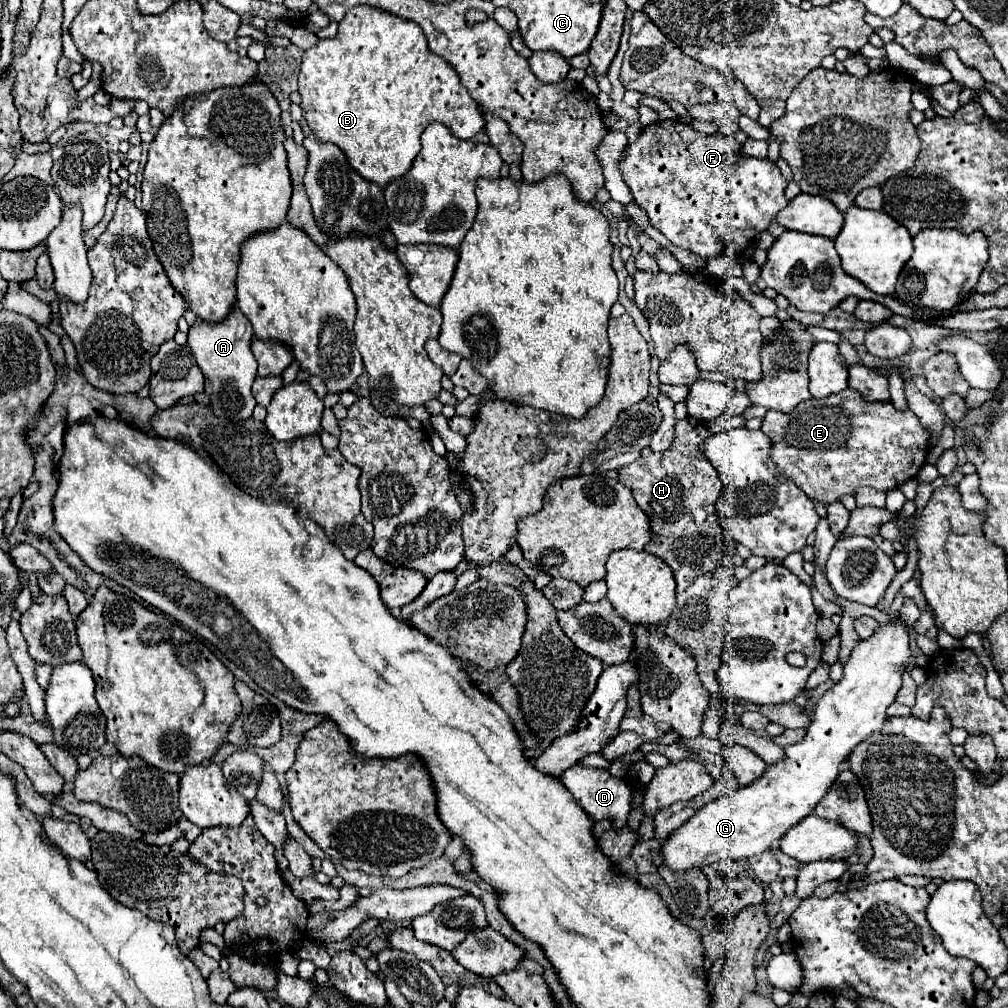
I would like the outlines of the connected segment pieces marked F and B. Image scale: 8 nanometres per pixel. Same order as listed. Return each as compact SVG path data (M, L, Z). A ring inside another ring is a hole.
M665 120L643 128L637 142L627 146L619 170L633 192L635 204L647 212L651 226L665 234L673 244L691 250L701 258L713 258L723 252L733 258L745 252L755 242L755 236L767 230L769 222L789 202L785 198L787 180L781 176L779 168L767 158L739 156L739 148L741 146L733 136L707 136L679 120Z
M373 6L351 8L339 22L335 38L319 40L313 48L303 52L299 94L303 98L303 116L313 128L313 134L321 142L337 144L349 158L349 164L363 178L379 186L385 186L409 170L421 150L419 136L431 122L445 124L457 138L473 138L485 128L485 118L477 110L477 102L461 84L455 68L441 56L429 52L423 30L411 20L391 16L391 12Z

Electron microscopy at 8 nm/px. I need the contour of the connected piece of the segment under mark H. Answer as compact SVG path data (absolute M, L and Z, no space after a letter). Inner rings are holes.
M685 418L677 422L669 450L637 458L619 468L619 482L631 488L633 498L651 522L653 536L645 544L645 550L663 558L673 568L677 590L685 590L697 576L713 572L729 552L715 516L721 480L699 448L707 438L709 430L701 420Z

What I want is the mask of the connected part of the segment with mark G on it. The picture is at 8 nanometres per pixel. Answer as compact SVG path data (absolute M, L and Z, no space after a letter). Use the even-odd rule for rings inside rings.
M897 618L895 624L891 626L879 626L877 632L861 640L851 656L847 658L843 666L843 678L827 690L821 700L815 704L813 714L811 714L811 724L807 728L807 734L801 742L791 744L783 748L785 758L777 764L767 766L765 774L757 778L755 782L737 788L733 794L721 796L709 804L705 804L701 810L695 812L691 820L687 820L681 828L677 828L661 846L659 856L661 862L667 864L671 870L687 870L687 868L703 868L705 864L713 864L719 860L739 860L739 858L749 858L753 854L761 854L773 844L779 844L779 840L795 826L801 822L801 818L809 816L817 802L827 794L835 778L839 776L839 766L849 758L851 750L863 742L871 732L877 732L887 714L885 710L891 706L895 700L895 694L901 688L901 674L907 670L907 662L911 658L909 652L909 634L907 626L901 618Z

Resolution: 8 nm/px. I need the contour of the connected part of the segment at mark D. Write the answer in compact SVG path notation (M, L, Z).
M575 764L571 768L567 768L561 774L561 782L563 786L573 794L573 798L577 798L577 804L595 820L603 820L603 818L613 818L615 820L615 828L623 828L627 824L627 816L631 810L631 786L609 774L607 768L587 768L583 764Z

